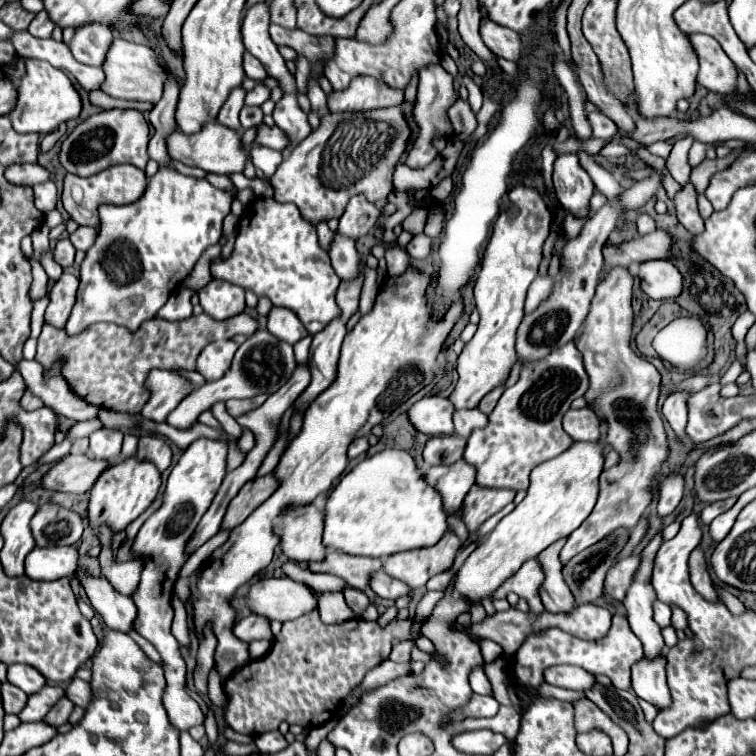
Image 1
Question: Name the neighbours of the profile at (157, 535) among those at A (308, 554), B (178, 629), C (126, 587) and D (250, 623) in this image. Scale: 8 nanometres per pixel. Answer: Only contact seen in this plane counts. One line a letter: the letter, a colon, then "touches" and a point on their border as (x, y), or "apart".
A: apart
B: touches (171, 621)
C: touches (141, 573)
D: apart

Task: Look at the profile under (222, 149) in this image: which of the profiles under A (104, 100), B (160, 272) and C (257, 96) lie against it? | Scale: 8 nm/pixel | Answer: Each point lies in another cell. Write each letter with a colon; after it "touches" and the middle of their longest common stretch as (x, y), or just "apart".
A: apart
B: touches (167, 145)
C: apart

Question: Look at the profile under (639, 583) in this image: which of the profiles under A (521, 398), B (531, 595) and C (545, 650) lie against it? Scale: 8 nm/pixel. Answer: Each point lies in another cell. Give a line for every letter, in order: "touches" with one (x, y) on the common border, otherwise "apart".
A: apart
B: apart
C: touches (635, 636)

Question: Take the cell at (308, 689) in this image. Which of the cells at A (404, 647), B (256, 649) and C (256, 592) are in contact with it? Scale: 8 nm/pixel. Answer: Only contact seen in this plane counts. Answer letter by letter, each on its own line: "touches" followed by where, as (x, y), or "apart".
A: touches (391, 645)
B: touches (264, 654)
C: touches (300, 616)

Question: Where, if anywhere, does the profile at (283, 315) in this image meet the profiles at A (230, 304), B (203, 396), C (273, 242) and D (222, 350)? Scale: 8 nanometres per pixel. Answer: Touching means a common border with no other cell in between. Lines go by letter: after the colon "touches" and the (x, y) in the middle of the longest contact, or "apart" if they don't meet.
A: apart
B: touches (278, 338)
C: touches (295, 316)
D: apart

